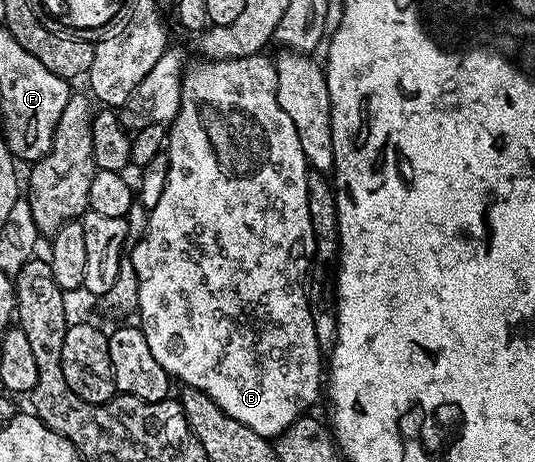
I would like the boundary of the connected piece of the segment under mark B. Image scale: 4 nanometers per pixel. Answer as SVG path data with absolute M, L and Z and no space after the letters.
M259 53L242 58L200 60L182 73L181 103L167 130L167 184L163 188L163 196L159 196L159 204L149 211L145 234L132 247L131 261L139 276L136 309L136 313L141 314L139 325L143 336L147 336L147 345L151 347L155 360L159 360L170 379L177 381L178 378L181 386L199 388L199 392L211 396L227 416L239 420L239 424L247 424L251 432L259 432L259 436L273 440L308 411L305 409L316 400L320 390L322 393L323 351L311 316L305 278L305 273L310 273L313 257L311 212L307 208L307 176L310 171L303 148L299 148L299 136L295 136L295 124L291 124L291 116L279 108L274 59L265 57L264 53Z

